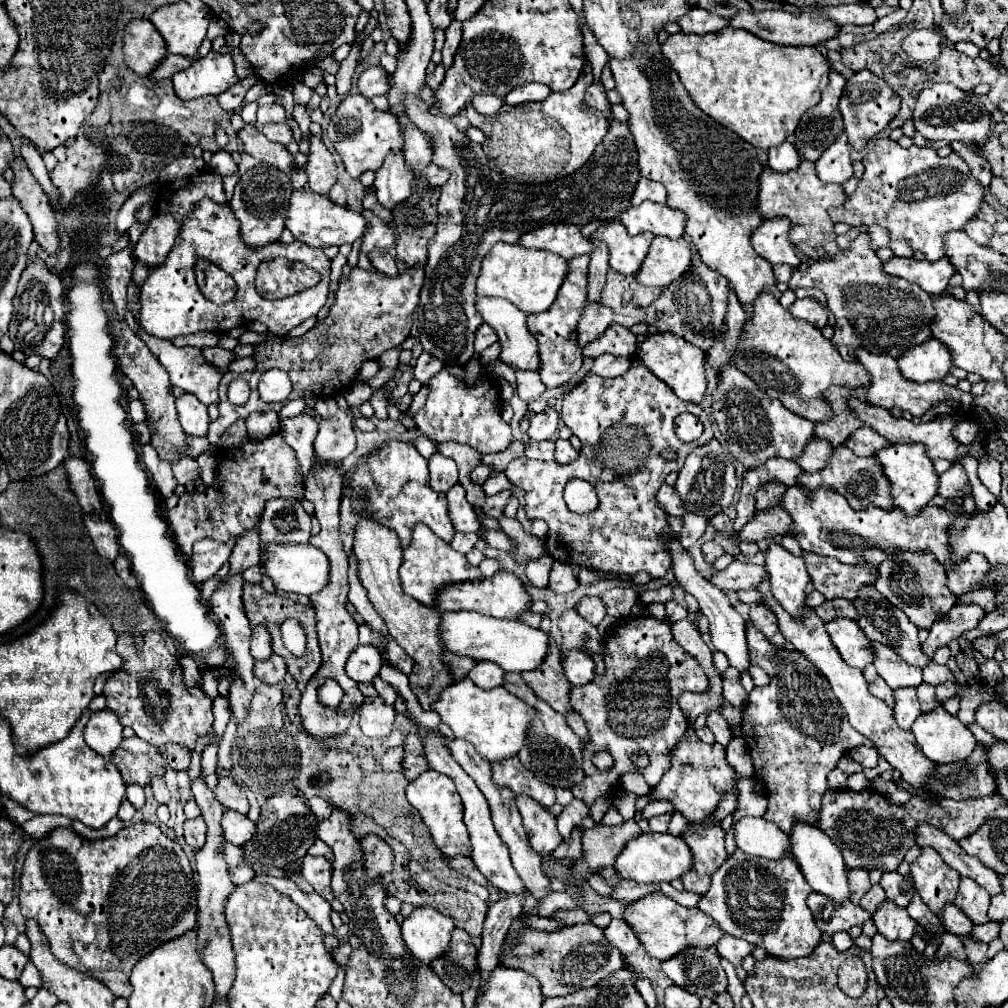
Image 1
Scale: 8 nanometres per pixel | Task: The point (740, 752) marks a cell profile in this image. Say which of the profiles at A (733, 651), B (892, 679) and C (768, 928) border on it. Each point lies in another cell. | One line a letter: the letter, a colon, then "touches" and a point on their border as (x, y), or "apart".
A: apart
B: apart
C: apart

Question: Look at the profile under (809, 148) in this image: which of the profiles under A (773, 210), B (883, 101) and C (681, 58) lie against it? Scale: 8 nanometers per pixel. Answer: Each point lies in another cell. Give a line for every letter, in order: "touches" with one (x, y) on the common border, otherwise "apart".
A: touches (807, 160)
B: touches (839, 108)
C: touches (812, 107)

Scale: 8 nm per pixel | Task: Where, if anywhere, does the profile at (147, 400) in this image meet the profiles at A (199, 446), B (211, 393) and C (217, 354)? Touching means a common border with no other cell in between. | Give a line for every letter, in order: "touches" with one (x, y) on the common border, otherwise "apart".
A: touches (187, 446)
B: touches (155, 357)
C: apart

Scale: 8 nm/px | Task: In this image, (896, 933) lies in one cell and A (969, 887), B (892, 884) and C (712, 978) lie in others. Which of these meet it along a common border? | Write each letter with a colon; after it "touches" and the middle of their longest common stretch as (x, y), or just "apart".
A: apart
B: touches (895, 904)
C: apart

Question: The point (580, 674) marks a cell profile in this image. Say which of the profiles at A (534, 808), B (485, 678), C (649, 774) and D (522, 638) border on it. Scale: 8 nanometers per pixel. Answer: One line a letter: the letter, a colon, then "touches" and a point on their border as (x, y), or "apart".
A: apart
B: apart
C: touches (586, 683)
D: apart

